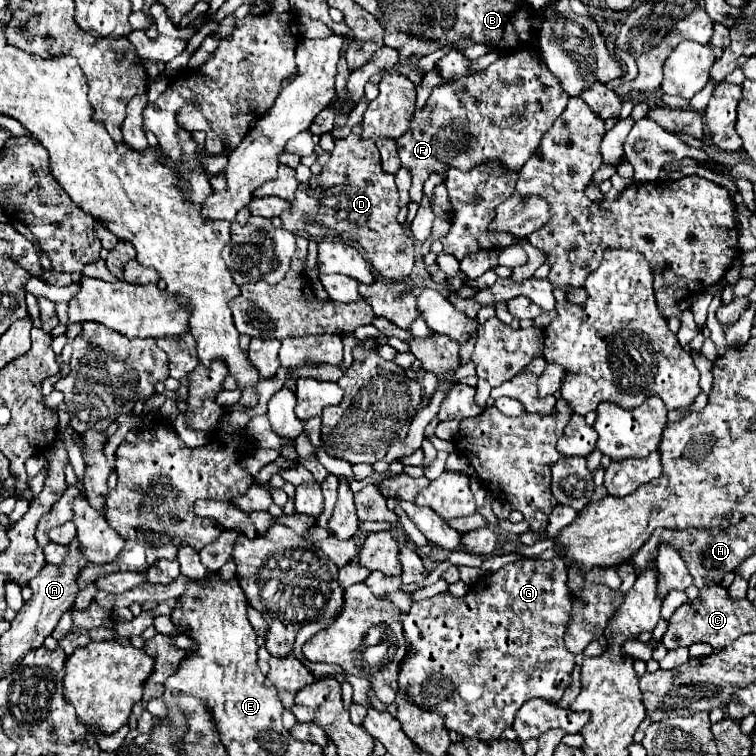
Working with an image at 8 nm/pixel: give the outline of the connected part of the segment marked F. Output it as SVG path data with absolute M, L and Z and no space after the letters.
M527 50L511 54L509 58L499 58L483 72L433 88L427 106L411 116L407 132L397 138L403 168L413 176L409 190L411 200L421 202L423 182L429 174L443 174L449 166L471 170L477 162L501 158L505 166L521 170L533 156L533 150L537 150L541 134L561 116L567 102L569 96L561 90L545 62Z

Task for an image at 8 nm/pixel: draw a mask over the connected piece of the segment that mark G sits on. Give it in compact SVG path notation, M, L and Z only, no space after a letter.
M523 558L517 560L513 564L505 564L503 568L499 568L497 572L489 574L489 576L481 576L475 584L471 584L469 592L461 598L451 596L451 592L441 592L433 598L415 602L407 614L407 618L403 618L403 634L405 638L409 638L409 642L413 642L413 650L415 654L409 654L409 662L405 662L405 666L401 666L401 674L399 674L399 686L401 690L409 690L409 696L413 698L413 702L417 702L417 706L429 706L429 710L437 710L437 714L441 714L445 718L445 728L457 732L463 738L477 738L477 740L497 740L501 738L503 730L513 726L515 714L517 710L531 698L543 698L547 702L557 702L563 692L567 690L569 682L571 682L571 672L575 668L575 656L569 654L569 650L565 650L563 646L563 634L565 634L565 626L569 622L569 612L571 612L571 592L567 588L567 568L565 562L561 558L551 558L551 560L533 560L533 558Z

